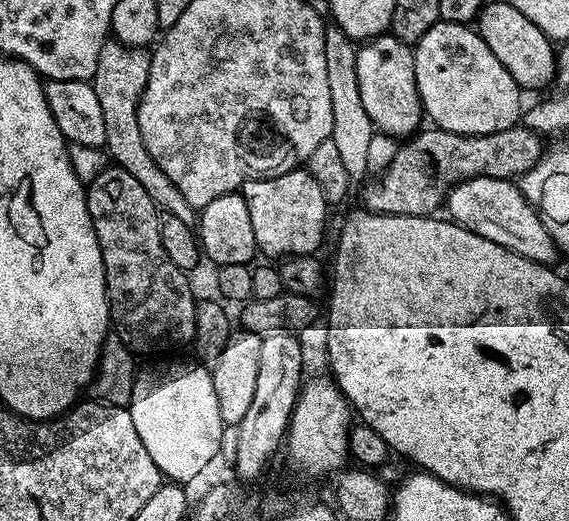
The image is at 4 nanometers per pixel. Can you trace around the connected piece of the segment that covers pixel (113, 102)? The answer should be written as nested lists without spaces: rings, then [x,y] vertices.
[[[107,38],[100,50],[92,83],[96,90],[96,98],[100,102],[100,110],[104,114],[105,151],[117,167],[128,170],[128,174],[132,174],[132,178],[136,178],[136,182],[140,182],[140,186],[148,190],[152,202],[159,210],[176,214],[176,218],[193,225],[196,220],[196,209],[188,206],[184,194],[180,194],[180,190],[172,186],[172,178],[168,178],[168,174],[160,170],[156,158],[152,158],[148,146],[144,146],[144,137],[140,134],[138,103],[148,82],[150,58],[151,53],[147,49],[129,48],[127,44],[113,38]]]

